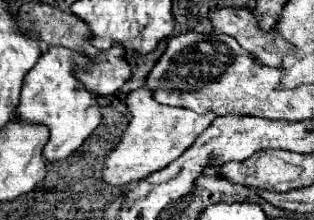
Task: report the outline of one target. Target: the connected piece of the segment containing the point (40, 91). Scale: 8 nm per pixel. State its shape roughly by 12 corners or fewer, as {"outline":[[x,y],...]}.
{"outline":[[48,47],[24,77],[16,117],[50,127],[46,161],[100,125],[74,77],[92,59]]}

